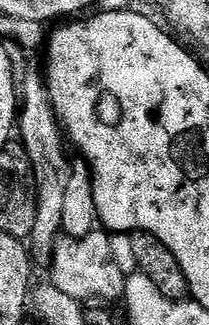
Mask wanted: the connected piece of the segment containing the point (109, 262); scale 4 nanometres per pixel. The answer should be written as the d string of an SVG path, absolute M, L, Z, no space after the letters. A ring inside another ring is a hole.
M95 230L85 239L62 238L56 248L56 255L57 276L51 279L51 283L63 293L67 293L67 297L85 305L94 301L109 305L117 301L113 299L124 300L127 276L117 264L110 236L104 230Z

